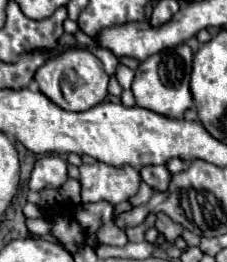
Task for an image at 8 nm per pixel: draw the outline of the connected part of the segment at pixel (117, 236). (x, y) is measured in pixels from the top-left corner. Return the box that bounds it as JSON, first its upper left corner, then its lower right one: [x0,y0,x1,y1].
[97,223,127,245]

